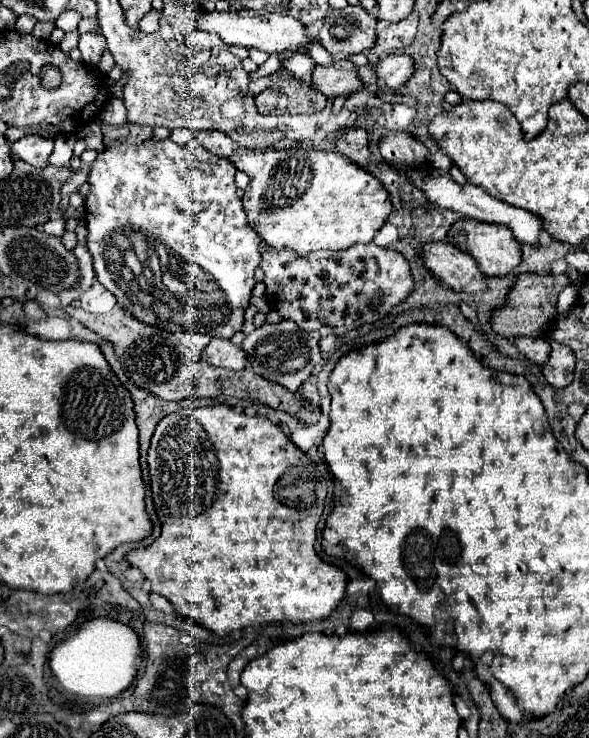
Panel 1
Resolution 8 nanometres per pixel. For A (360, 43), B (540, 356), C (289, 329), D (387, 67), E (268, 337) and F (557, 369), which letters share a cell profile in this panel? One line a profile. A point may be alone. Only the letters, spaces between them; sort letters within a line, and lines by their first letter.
A
B
C E
D
F

